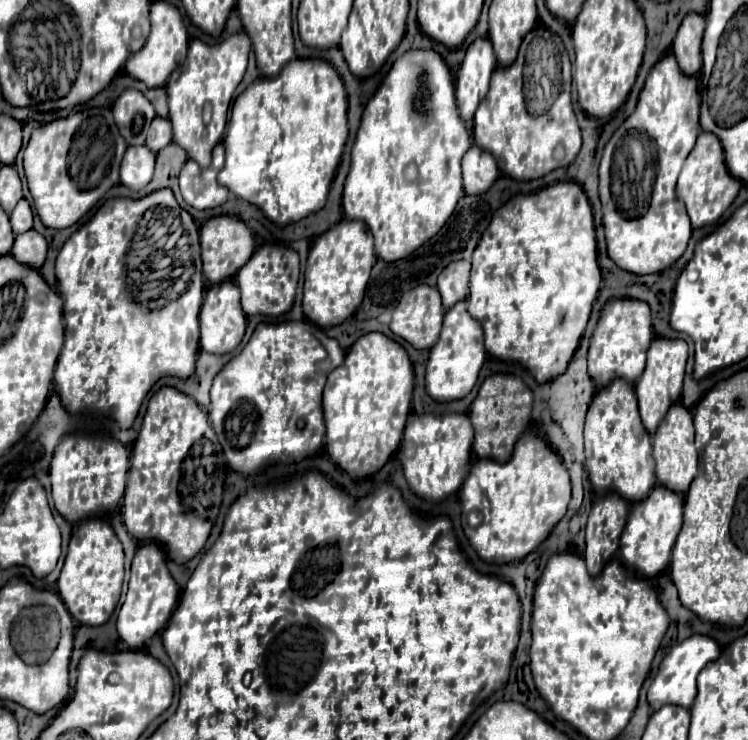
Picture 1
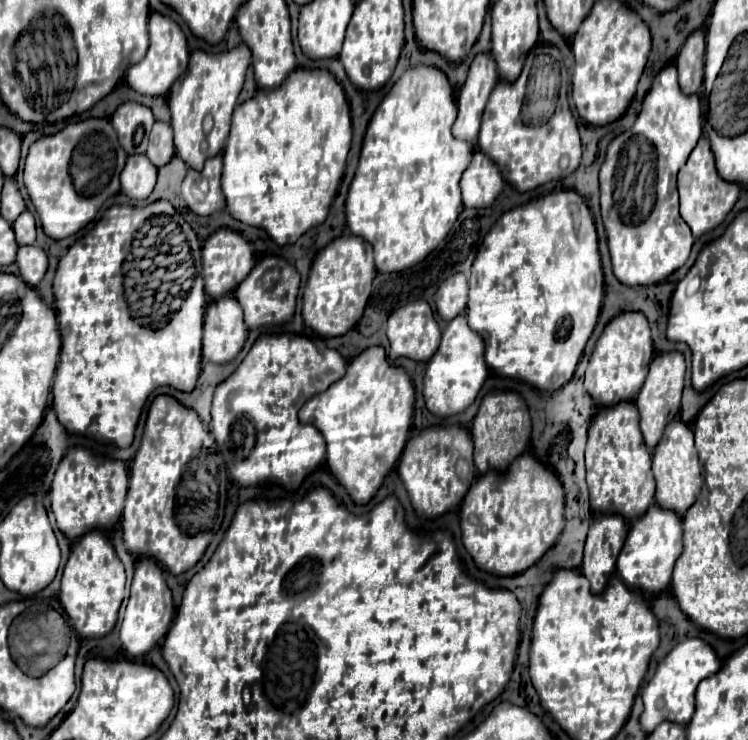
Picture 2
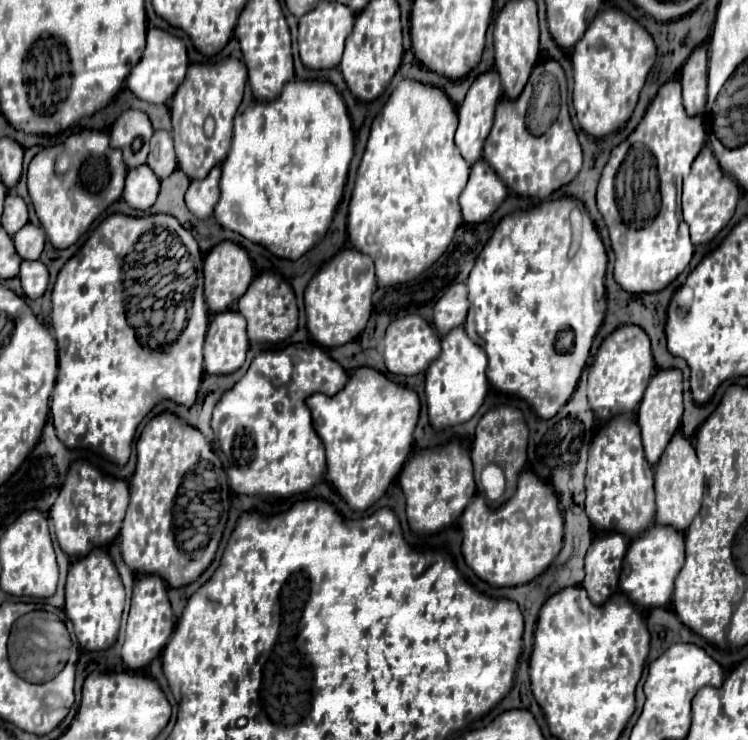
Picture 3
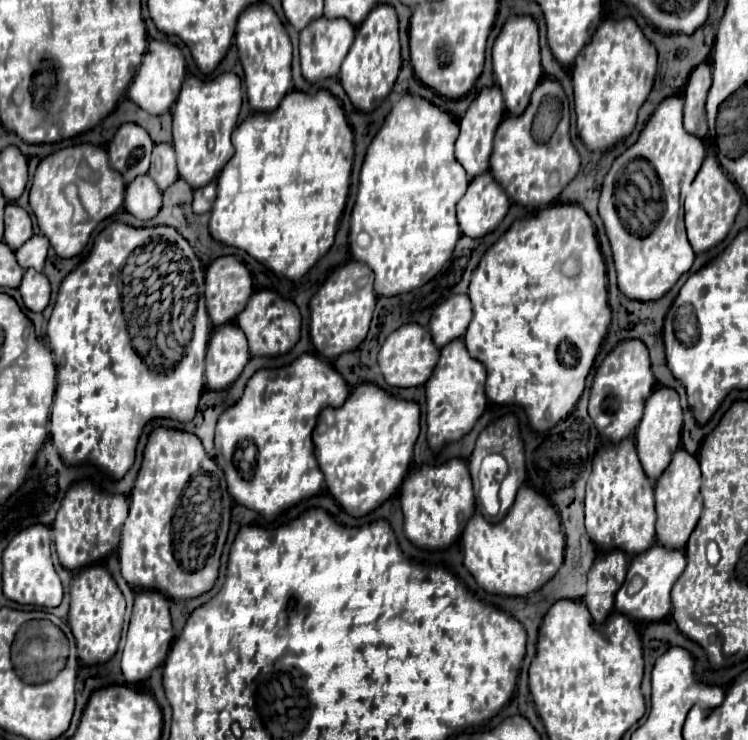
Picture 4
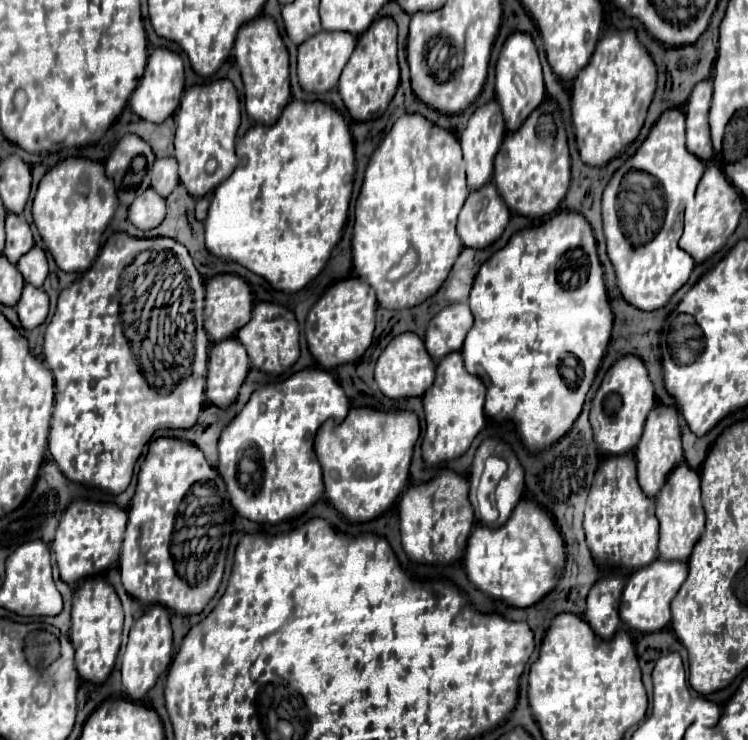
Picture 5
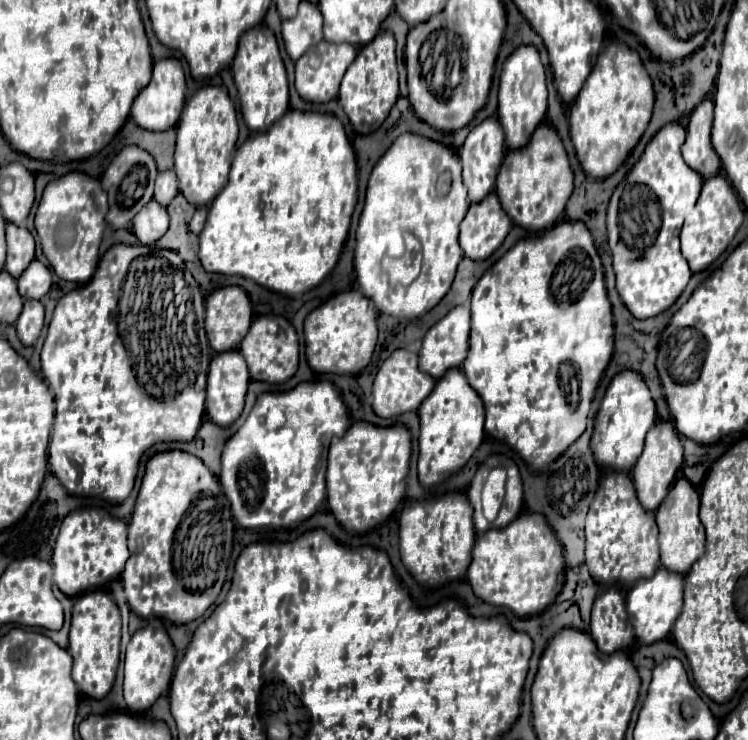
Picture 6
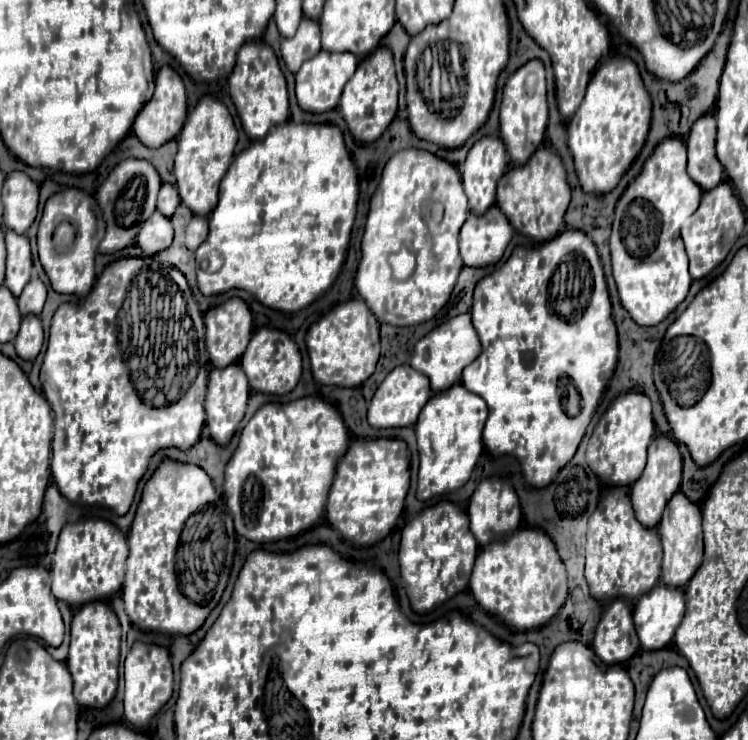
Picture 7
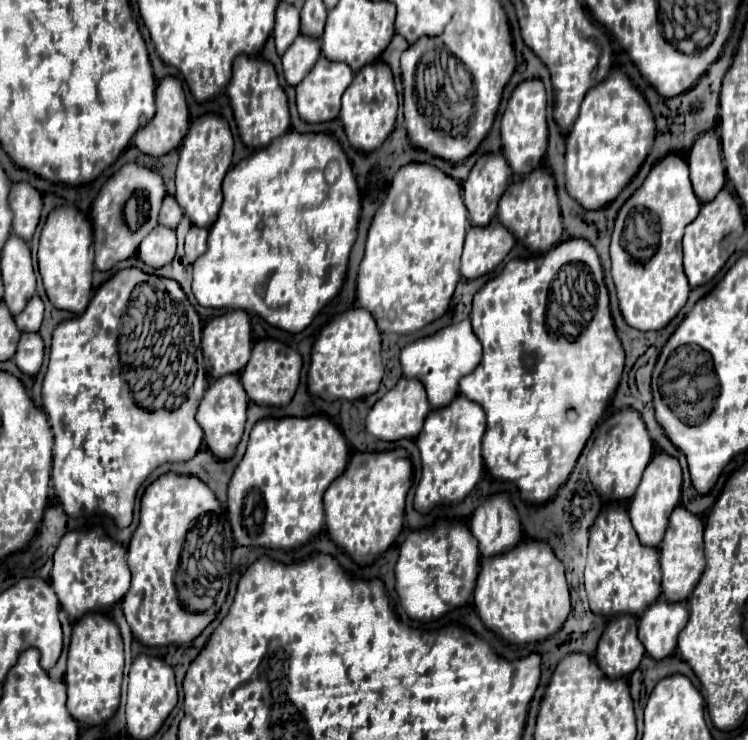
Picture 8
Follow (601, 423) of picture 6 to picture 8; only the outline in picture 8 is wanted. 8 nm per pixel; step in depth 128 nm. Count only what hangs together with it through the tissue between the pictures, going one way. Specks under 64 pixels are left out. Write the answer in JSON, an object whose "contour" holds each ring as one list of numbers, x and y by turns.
{"contour":[[622,408,598,426,594,444,588,452,588,476,604,500,628,500,634,496,652,454,654,442,644,428,644,420,640,420,632,408]]}

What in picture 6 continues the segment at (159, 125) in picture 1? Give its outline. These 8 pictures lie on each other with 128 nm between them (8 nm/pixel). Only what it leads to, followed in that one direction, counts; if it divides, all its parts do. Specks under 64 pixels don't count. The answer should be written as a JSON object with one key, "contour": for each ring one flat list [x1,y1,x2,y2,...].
{"contour":[[164,170,158,172,156,186,154,186,154,200,160,202,162,206,168,206,170,200,178,194,178,178,174,170]]}

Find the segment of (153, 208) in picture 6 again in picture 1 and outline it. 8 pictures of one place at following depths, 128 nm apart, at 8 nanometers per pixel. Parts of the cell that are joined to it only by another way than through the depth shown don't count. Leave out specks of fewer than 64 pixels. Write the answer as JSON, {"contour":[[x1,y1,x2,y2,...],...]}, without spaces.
{"contour":[[128,146,120,166,120,182,132,190,142,190,154,174,154,158,148,146]]}

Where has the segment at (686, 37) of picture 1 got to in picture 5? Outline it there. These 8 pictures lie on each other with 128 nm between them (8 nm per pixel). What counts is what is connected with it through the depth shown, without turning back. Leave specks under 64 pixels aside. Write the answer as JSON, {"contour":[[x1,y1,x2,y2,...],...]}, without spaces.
{"contour":[[700,80,686,104,686,148,700,160,710,160,714,154,708,128,710,100,712,80]]}

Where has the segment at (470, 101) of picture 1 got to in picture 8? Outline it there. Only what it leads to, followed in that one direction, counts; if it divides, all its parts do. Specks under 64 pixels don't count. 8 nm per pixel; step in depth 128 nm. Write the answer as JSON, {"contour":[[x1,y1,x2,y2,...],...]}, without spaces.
{"contour":[[502,152,482,154,462,184,464,204,474,226,486,226,498,208,498,198,510,184,512,170]]}

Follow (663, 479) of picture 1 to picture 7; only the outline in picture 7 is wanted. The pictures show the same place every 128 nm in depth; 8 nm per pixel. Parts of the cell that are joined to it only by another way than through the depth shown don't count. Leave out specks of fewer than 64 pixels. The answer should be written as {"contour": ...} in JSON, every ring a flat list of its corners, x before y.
{"contour":[[676,492,662,514,662,520,656,526,656,532,662,540,664,558,662,558,662,582,672,588,684,588,686,582,692,578,696,568,702,562,704,542,702,542,702,514,696,502,692,502,682,492]]}

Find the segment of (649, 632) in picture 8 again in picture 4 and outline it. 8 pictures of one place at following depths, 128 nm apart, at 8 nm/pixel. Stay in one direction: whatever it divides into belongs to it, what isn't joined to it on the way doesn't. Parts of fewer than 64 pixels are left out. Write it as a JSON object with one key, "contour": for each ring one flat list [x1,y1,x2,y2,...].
{"contour":[[654,542,648,550,634,554,628,566,628,578,630,576,640,576,644,580,644,586,636,594,626,592,626,584,618,590,616,594,616,610,626,614,632,620,644,620,644,622,654,622,654,620,664,620,670,614,672,602,670,602,670,590,672,584,678,580,678,576,686,568,686,556,682,550,670,550,658,542]]}

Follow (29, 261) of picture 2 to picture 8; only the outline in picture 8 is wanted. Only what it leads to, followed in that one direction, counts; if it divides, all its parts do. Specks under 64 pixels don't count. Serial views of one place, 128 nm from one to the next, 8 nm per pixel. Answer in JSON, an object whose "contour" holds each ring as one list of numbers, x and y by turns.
{"contour":[[30,332,30,334,22,334,20,342,18,342,18,350,14,354,14,362,16,366,24,372,34,376,44,360,44,342,42,336,38,332]]}

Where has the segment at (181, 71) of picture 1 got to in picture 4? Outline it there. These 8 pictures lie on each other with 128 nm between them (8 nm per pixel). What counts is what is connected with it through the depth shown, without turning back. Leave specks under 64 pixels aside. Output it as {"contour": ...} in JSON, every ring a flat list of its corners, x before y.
{"contour":[[224,72,214,80,200,80,196,76,188,76,184,80,180,96,172,106,174,148,178,156,180,178,184,178,192,188,202,188,214,180,222,172,224,164,232,158,234,146,230,136,238,122,240,106,242,84,234,72]]}

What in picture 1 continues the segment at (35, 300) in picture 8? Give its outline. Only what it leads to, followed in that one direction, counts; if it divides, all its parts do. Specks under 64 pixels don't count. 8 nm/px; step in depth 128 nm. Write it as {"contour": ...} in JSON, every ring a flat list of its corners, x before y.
{"contour":[[22,198,18,204,16,204,16,208,14,208,14,212,10,214,10,224,12,224,12,230,14,230,14,234,22,234,22,232,26,232,26,230,30,230,32,228,32,210,30,210,30,204,26,202,26,198]]}

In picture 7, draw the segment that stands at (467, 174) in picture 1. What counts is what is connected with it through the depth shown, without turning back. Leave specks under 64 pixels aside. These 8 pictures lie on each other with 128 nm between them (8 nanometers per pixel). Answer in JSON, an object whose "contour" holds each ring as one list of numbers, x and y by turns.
{"contour":[[498,206,488,208,484,216,472,216,470,212,460,230,460,256,464,264,496,264,502,258,512,234,514,228,508,224,508,218]]}

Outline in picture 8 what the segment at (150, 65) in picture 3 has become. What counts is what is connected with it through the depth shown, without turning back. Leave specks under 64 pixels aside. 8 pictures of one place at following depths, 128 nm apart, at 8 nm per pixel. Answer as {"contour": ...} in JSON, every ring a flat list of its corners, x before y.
{"contour":[[166,76,160,80,160,84,156,88,156,114,154,114,154,118,144,128,140,128,140,132,136,132,132,142,144,154,150,154,150,156,168,154,170,150,180,146,184,134,188,132,188,122,190,122,190,116,188,116,188,106,186,106,182,82,174,76]]}

